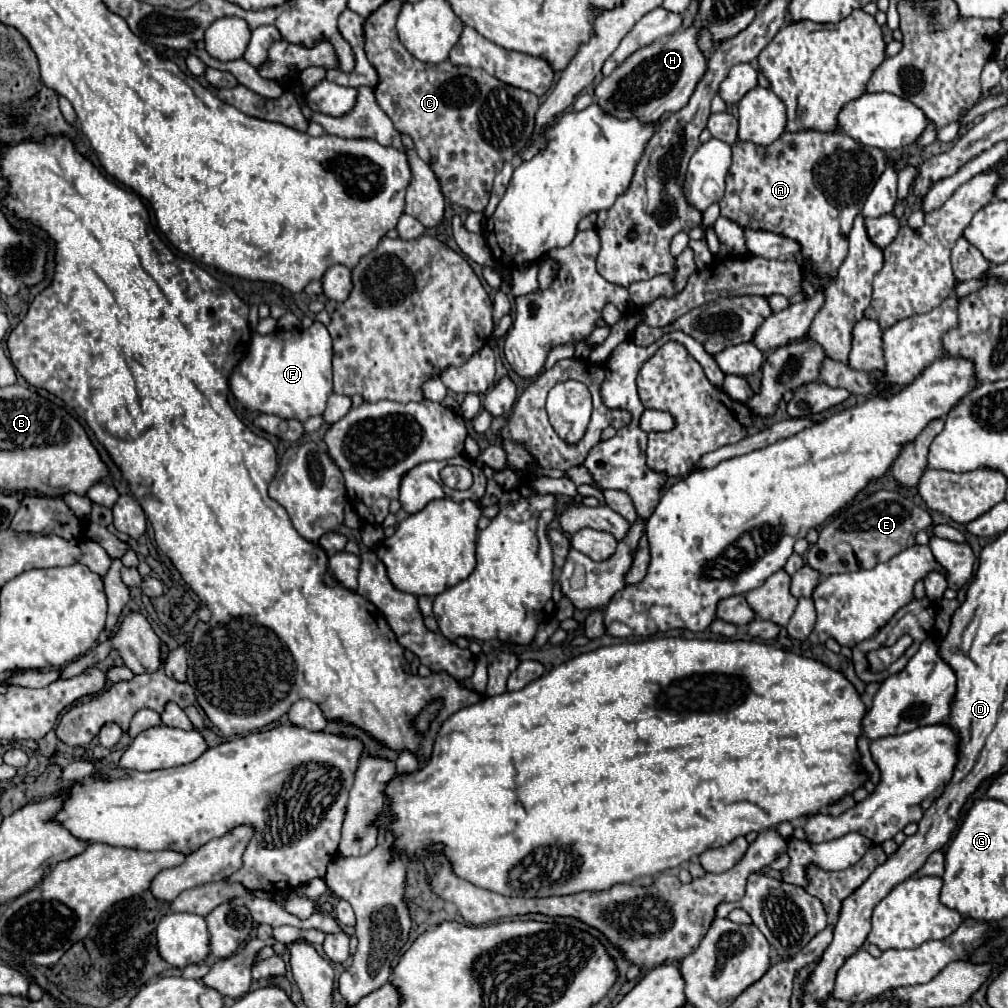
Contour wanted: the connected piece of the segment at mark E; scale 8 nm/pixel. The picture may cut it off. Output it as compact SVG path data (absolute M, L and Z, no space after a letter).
M878 491L862 501L850 503L820 531L818 543L808 549L808 565L818 569L824 577L834 573L848 573L876 567L894 555L914 545L918 531L932 525L930 515L896 491Z

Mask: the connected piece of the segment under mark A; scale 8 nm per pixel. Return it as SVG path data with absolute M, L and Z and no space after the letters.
M798 131L798 133L784 133L776 143L770 147L758 147L752 143L734 143L732 145L732 165L726 175L726 193L720 201L720 213L742 227L762 229L776 235L784 235L802 243L802 257L806 259L804 277L802 277L802 291L804 297L814 297L824 287L810 283L808 275L814 271L818 279L826 279L830 275L832 281L838 273L838 267L846 259L848 251L848 235L856 215L862 213L862 207L880 179L882 171L886 169L886 153L878 147L866 147L854 139L850 139L842 131L822 133L822 131Z

